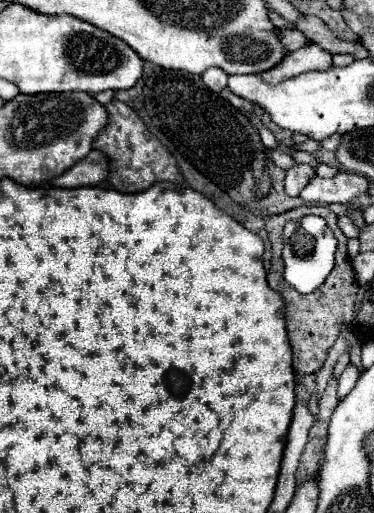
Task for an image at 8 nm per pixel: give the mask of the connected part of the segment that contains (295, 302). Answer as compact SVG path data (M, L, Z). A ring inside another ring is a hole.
M303 206L284 212L284 214L278 214L278 216L268 216L266 218L266 230L268 230L270 242L272 242L272 266L268 272L268 284L272 290L280 292L284 296L284 302L286 302L286 330L288 330L288 338L290 338L290 346L292 346L292 354L294 354L294 370L296 370L296 374L316 374L324 366L328 350L332 348L332 344L340 336L340 324L348 326L354 318L358 282L354 278L352 260L348 258L348 252L346 252L348 238L338 228L338 216L326 206ZM306 214L324 216L328 220L328 226L334 230L336 240L338 240L334 270L330 272L326 282L318 290L314 290L310 296L296 292L282 278L284 266L282 266L282 256L280 256L280 252L282 252L282 228L284 228L286 220L294 220L294 218L300 218Z

